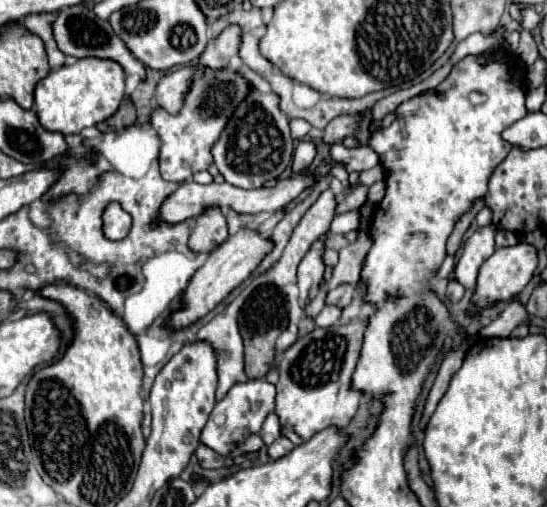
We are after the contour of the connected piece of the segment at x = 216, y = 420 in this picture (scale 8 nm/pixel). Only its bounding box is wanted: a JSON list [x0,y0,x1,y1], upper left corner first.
[200,379,276,455]

